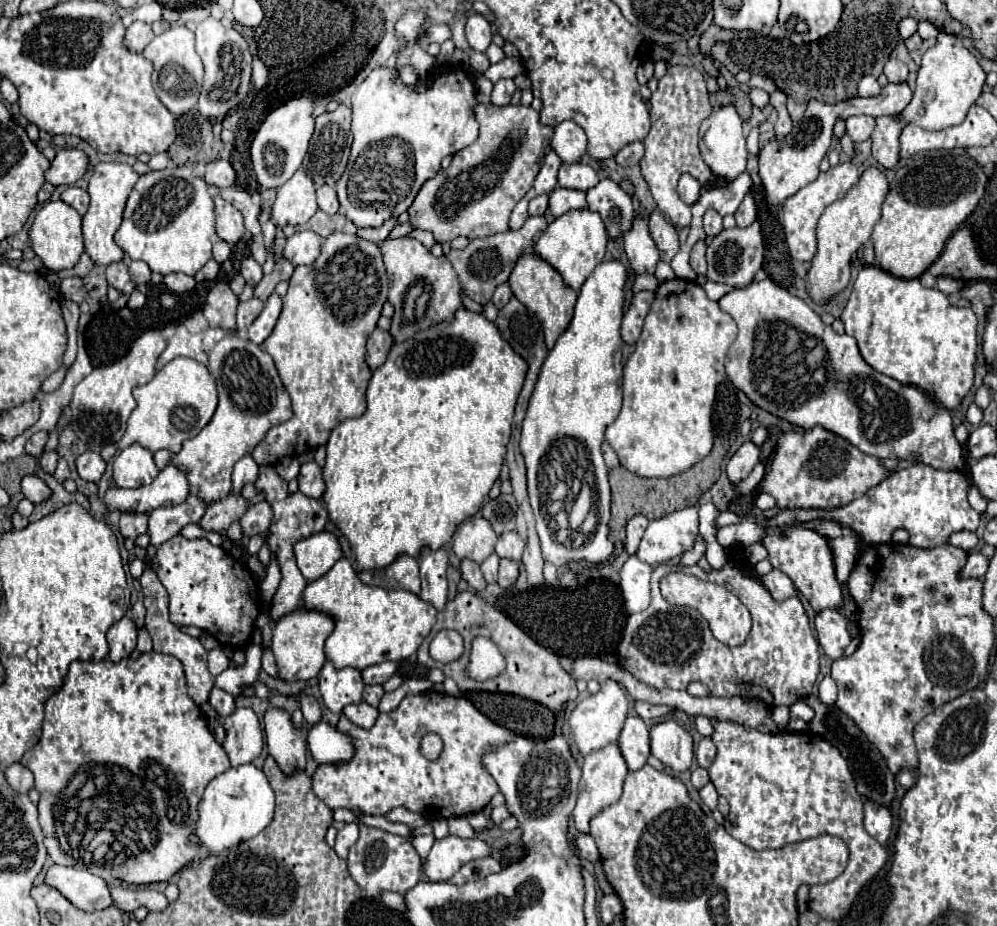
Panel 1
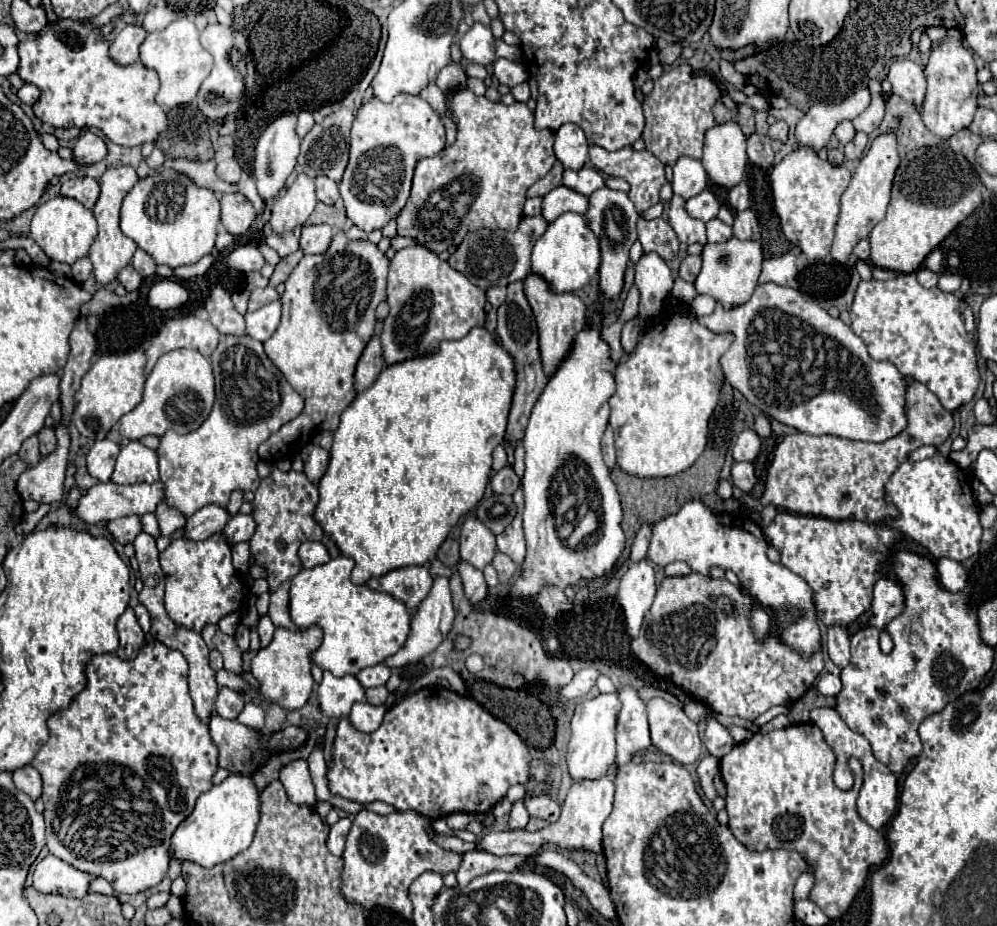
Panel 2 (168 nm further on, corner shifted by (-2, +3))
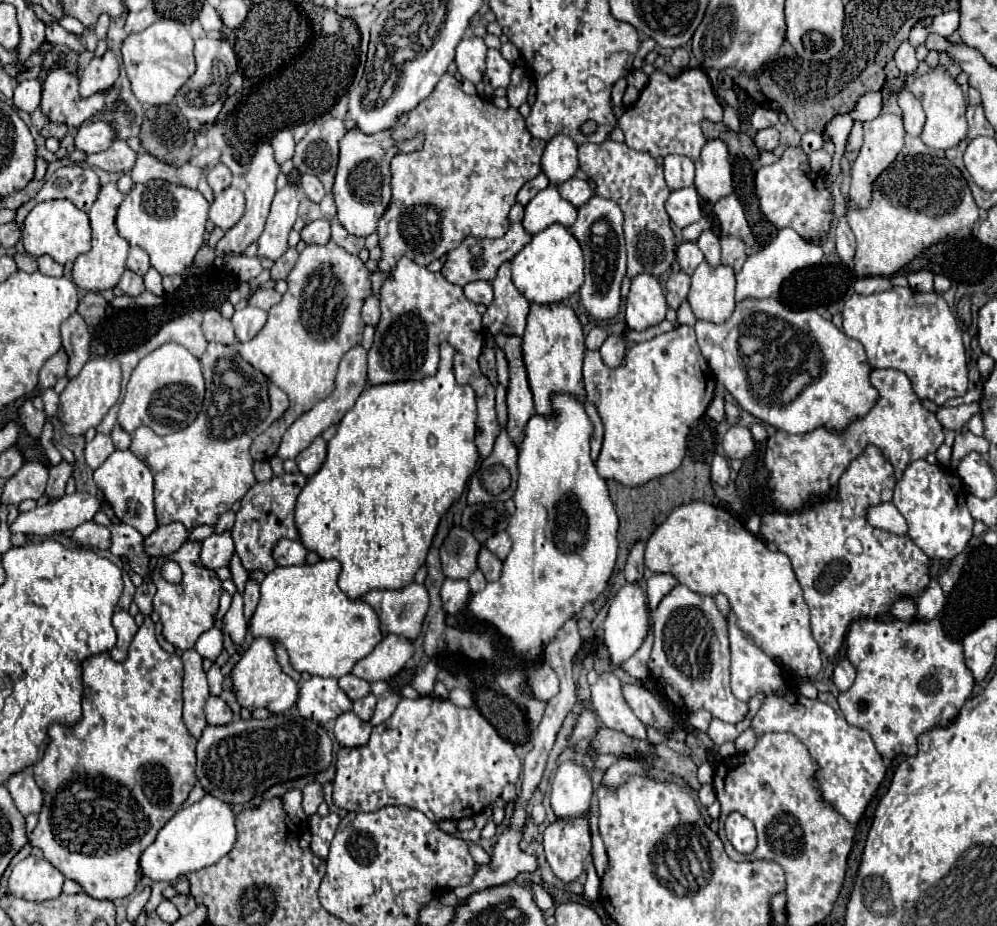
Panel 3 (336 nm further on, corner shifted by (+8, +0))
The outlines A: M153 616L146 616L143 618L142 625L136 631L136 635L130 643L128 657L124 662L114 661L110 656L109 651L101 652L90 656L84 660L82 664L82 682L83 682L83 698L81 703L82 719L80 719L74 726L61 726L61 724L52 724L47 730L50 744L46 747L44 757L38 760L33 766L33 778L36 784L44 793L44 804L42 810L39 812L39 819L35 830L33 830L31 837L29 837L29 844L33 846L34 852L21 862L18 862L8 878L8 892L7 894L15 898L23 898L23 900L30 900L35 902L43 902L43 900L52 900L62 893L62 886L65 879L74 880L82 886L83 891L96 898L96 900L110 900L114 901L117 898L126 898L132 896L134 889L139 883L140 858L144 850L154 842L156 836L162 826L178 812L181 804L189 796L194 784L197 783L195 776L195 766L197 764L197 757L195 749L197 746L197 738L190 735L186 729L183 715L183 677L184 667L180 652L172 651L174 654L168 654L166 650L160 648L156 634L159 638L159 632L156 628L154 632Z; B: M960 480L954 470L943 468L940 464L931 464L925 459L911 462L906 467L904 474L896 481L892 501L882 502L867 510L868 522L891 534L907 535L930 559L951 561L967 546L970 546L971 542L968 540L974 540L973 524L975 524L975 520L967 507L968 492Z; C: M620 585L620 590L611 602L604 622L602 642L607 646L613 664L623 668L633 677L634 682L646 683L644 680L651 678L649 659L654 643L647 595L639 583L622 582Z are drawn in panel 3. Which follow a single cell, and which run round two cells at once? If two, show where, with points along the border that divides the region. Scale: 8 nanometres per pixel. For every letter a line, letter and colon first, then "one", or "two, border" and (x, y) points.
A: two, border (34, 850), (38, 850), (65, 878)
B: two, border (892, 501), (891, 503), (907, 524), (907, 534)
C: two, border (649, 626), (639, 648), (620, 666)

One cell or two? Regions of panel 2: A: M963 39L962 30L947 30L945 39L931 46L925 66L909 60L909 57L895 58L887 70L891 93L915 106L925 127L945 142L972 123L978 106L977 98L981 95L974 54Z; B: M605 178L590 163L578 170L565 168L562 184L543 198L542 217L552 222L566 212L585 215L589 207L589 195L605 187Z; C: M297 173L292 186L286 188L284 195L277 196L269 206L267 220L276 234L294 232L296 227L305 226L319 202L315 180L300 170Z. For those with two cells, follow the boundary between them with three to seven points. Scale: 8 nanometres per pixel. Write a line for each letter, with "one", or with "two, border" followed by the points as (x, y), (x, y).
A: two, border (923, 66), (926, 89), (919, 111)
B: two, border (562, 184), (575, 190), (588, 196)
C: one

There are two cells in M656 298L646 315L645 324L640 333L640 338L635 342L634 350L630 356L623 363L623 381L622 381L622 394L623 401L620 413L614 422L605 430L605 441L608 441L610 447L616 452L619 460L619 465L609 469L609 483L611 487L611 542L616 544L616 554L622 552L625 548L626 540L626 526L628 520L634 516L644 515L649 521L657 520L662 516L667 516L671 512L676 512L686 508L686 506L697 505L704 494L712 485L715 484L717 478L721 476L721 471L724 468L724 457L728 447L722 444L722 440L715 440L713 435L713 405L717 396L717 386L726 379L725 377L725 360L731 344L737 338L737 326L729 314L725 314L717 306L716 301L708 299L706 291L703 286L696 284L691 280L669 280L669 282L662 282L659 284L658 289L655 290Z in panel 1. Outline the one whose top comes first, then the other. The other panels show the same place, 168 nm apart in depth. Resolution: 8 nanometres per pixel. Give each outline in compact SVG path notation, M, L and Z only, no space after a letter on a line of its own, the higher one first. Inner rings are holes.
M691 280L662 282L655 294L635 349L623 363L622 407L616 420L606 428L605 441L616 452L619 465L629 472L643 478L669 478L708 457L715 444L713 405L717 386L726 379L726 355L737 338L737 326L716 301L708 299L703 286Z
M715 440L708 457L697 462L694 466L669 478L643 478L629 472L622 465L609 469L609 483L611 487L611 542L616 544L616 554L625 548L626 526L628 520L634 516L644 515L649 521L657 520L662 516L667 516L671 512L676 512L686 508L686 506L697 505L704 494L717 478L721 476L724 468L724 457L728 447L722 444L722 440Z

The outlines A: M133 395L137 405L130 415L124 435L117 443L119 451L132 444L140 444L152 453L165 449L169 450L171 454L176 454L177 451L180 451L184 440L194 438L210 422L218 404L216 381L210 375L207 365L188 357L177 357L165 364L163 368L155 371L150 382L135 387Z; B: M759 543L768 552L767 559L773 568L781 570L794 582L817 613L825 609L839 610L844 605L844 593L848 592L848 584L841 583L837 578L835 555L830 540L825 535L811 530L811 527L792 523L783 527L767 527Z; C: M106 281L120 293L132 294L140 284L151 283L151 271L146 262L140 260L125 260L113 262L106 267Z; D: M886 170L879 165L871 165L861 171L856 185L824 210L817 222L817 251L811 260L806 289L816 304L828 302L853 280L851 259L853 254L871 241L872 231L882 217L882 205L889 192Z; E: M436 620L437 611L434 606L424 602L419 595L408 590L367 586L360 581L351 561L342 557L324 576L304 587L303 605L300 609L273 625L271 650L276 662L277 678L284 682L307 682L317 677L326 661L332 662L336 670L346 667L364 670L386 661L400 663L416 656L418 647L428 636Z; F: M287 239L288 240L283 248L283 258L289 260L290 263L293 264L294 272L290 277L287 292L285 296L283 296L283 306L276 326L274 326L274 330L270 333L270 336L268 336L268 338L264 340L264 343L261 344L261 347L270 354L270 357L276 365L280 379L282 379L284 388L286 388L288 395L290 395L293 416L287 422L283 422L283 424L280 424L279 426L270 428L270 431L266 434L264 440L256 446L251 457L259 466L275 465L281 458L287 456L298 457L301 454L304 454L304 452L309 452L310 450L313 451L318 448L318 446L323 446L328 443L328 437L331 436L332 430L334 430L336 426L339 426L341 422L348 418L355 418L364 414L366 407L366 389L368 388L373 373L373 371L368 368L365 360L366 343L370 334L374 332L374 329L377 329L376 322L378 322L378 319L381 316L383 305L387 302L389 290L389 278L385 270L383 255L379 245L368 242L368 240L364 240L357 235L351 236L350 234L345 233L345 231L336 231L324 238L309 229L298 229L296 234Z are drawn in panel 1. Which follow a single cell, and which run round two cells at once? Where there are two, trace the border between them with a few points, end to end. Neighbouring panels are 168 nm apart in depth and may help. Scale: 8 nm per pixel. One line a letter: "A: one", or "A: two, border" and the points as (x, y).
A: one
B: one
C: two, border (127, 260), (129, 277), (137, 285)
D: one
E: two, border (302, 606), (321, 611), (333, 621), (333, 629), (323, 646), (327, 660)
F: two, border (324, 238), (319, 253), (311, 263), (294, 267)

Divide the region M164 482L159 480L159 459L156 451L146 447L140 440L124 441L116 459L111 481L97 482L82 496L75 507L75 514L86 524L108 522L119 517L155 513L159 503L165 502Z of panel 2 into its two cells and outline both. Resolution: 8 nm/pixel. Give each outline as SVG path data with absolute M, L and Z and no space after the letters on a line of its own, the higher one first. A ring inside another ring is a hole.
M140 440L122 442L111 480L121 485L159 481L156 451L146 447Z
M161 480L155 483L135 483L129 485L116 484L114 482L97 482L82 496L79 504L75 507L75 514L83 519L86 524L97 524L108 522L119 517L137 514L139 516L147 513L155 513L159 503L165 502L165 486Z

